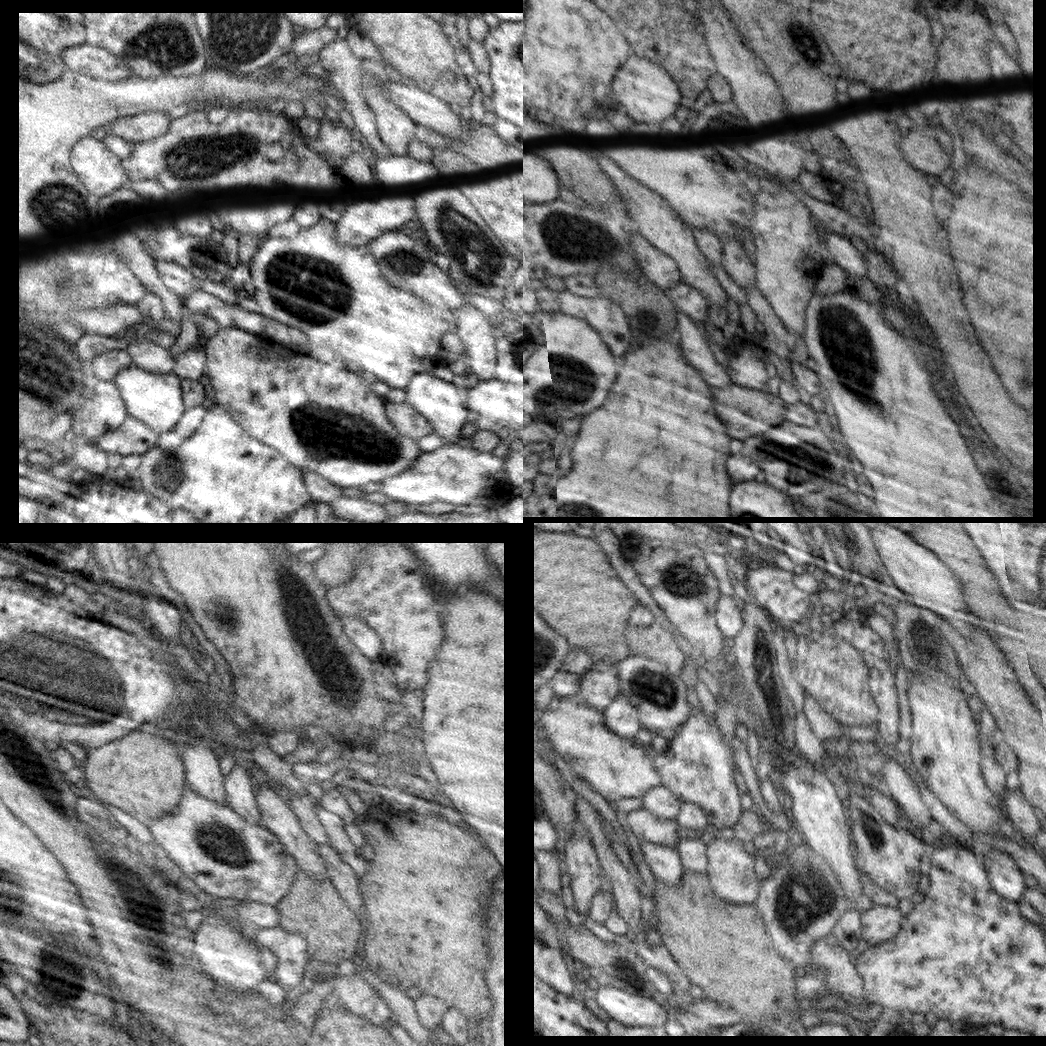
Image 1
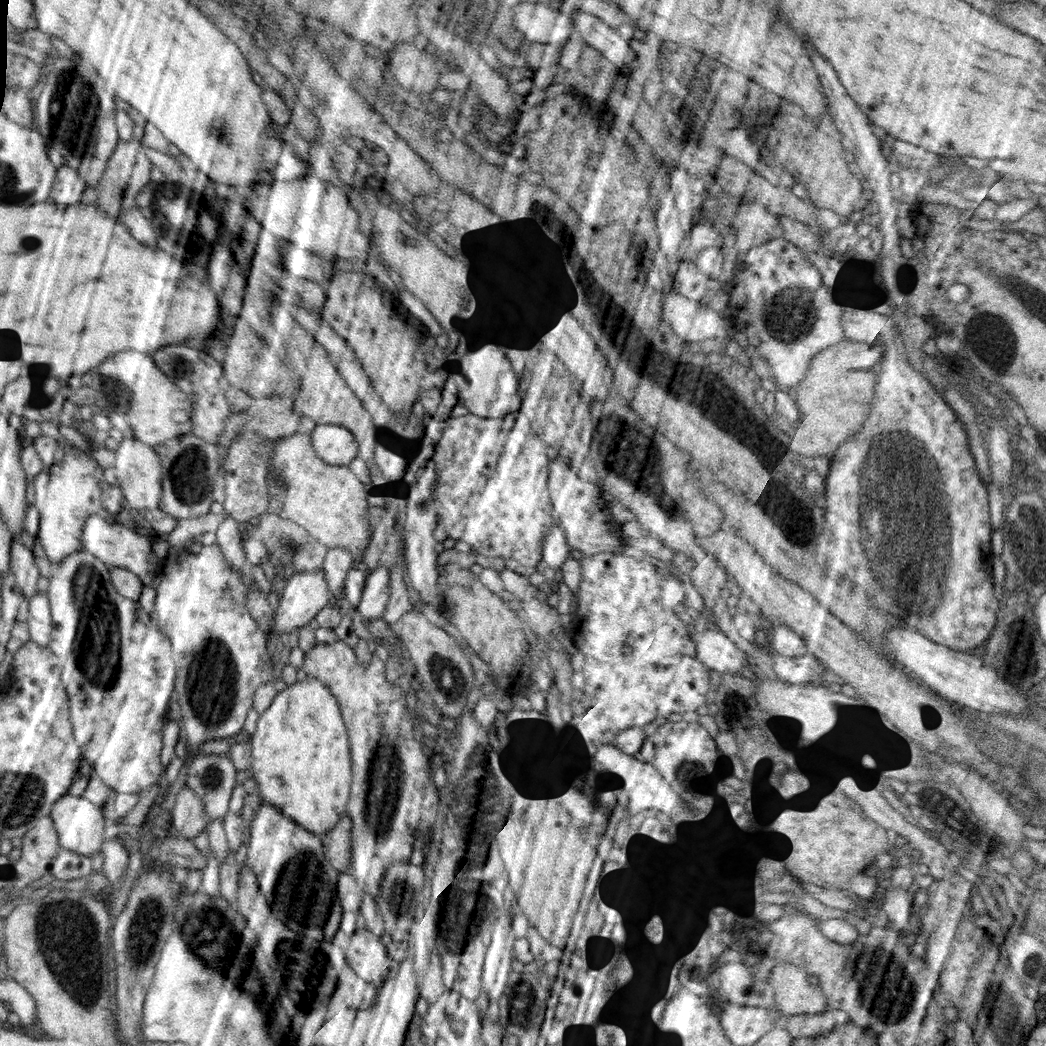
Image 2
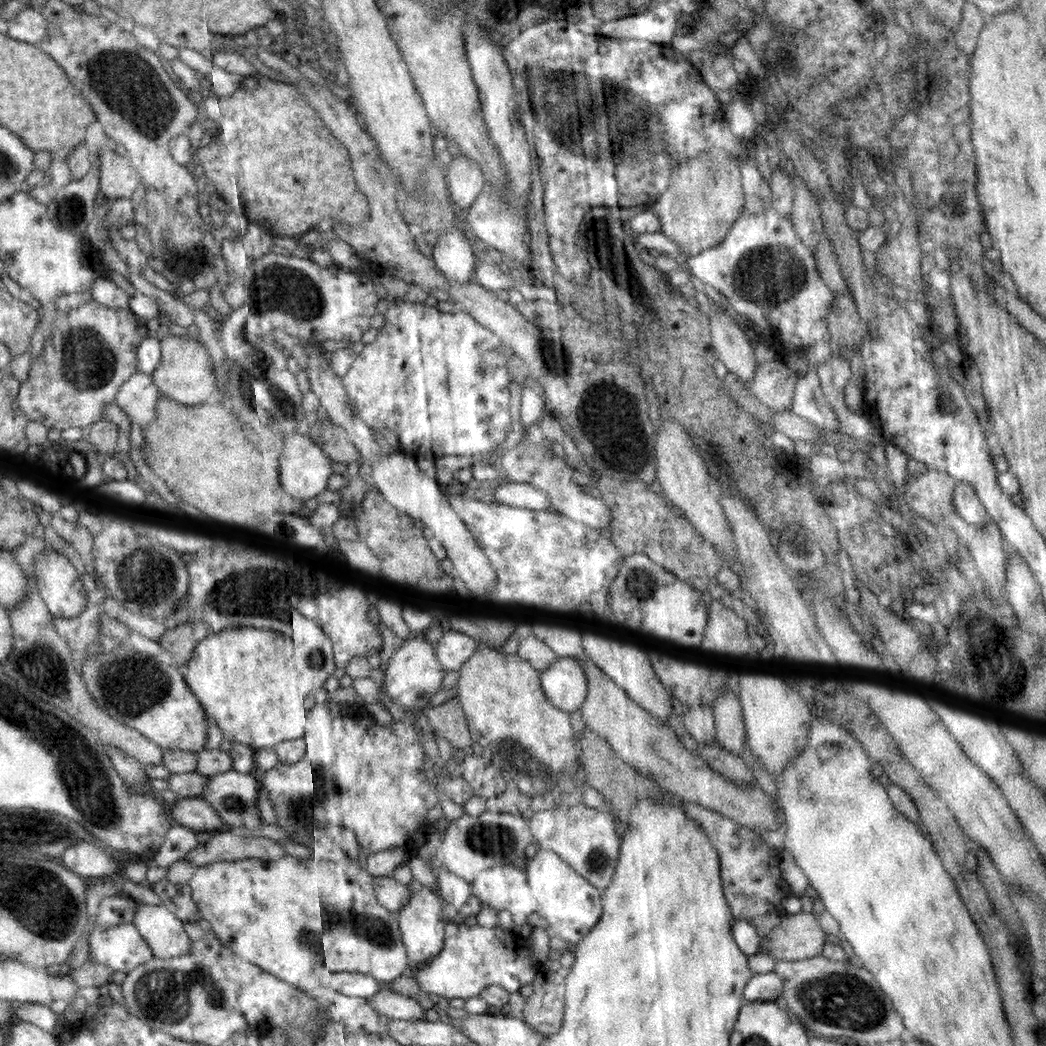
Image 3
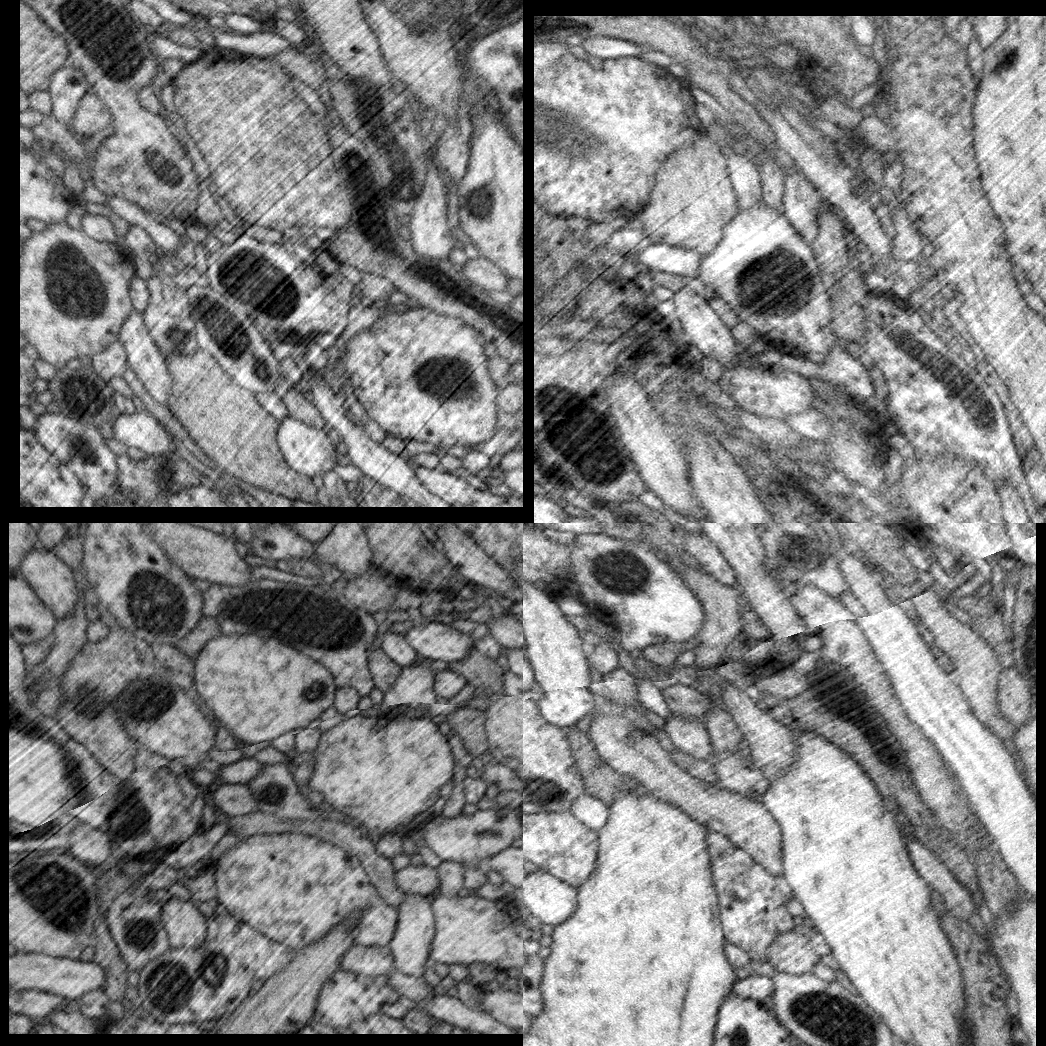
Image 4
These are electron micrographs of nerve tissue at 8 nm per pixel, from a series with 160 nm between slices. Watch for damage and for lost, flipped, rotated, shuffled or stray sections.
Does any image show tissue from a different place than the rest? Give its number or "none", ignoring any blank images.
none

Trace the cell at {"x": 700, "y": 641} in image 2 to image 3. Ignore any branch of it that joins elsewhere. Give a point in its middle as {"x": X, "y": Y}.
{"x": 453, "y": 255}

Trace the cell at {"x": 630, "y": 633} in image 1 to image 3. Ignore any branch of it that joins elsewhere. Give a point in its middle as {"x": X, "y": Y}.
{"x": 116, "y": 179}

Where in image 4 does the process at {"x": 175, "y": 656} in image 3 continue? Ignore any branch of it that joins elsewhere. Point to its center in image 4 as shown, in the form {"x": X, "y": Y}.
{"x": 205, "y": 629}

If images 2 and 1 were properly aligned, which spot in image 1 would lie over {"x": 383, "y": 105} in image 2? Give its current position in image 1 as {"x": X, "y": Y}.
{"x": 892, "y": 165}

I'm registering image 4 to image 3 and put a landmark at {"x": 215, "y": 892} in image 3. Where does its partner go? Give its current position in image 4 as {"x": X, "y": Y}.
{"x": 223, "y": 869}

